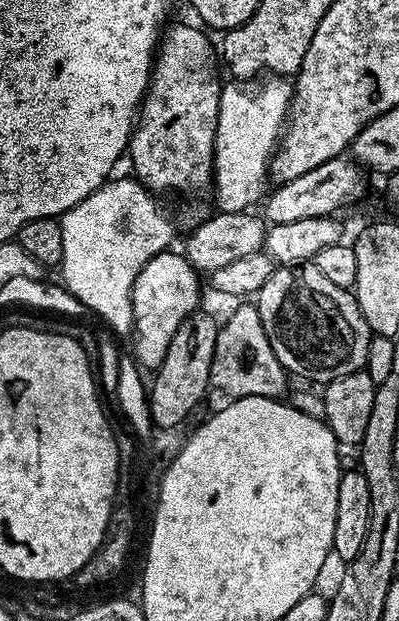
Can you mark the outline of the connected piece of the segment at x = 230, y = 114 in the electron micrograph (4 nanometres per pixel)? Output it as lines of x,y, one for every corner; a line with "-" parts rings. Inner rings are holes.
276,74
266,75
260,82
229,83
222,87
217,111
213,188
217,192
216,207
220,211
244,212
252,209
252,204
266,195
269,163
287,123
289,104
293,101
293,84
286,77

